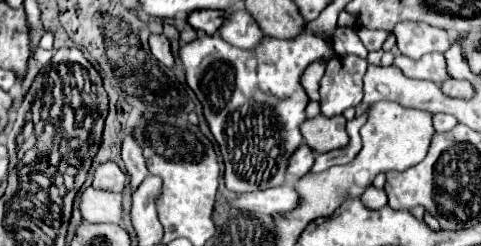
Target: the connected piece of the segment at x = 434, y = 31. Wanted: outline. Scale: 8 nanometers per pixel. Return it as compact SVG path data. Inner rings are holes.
M404 21L394 27L398 49L410 59L420 59L426 53L444 53L451 47L450 37L444 29L432 27L428 23Z

